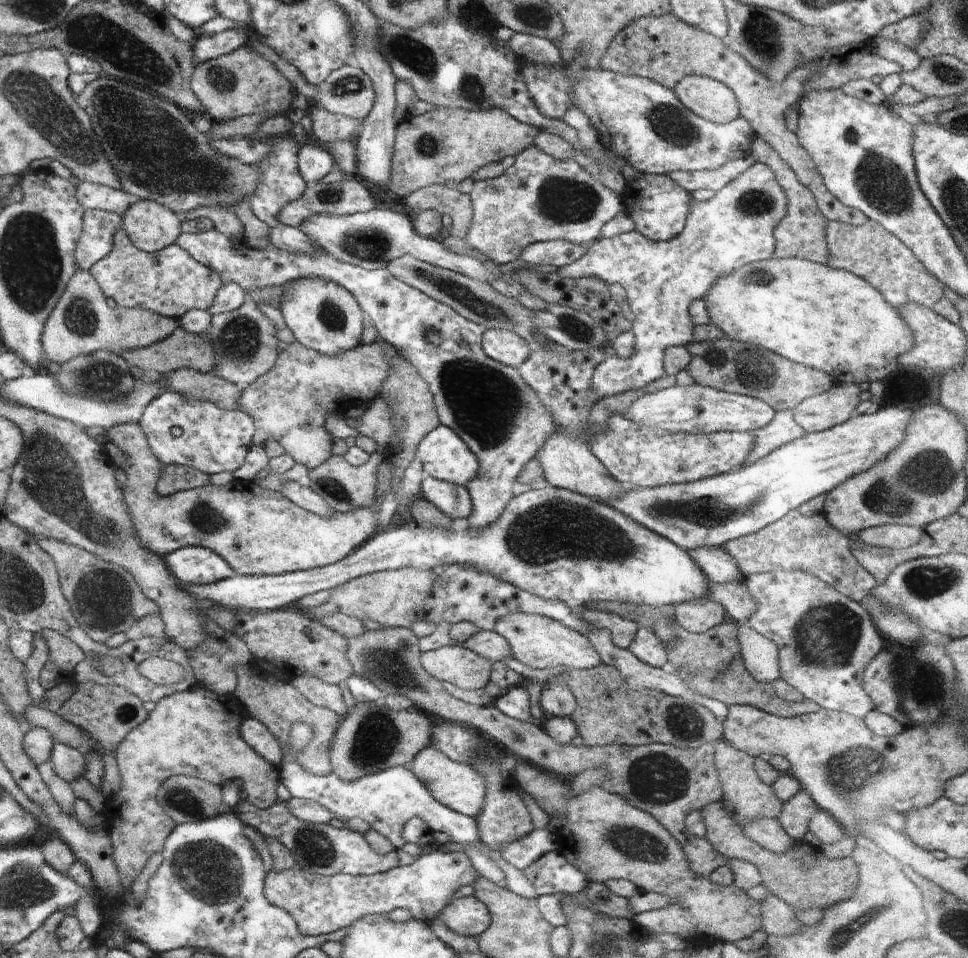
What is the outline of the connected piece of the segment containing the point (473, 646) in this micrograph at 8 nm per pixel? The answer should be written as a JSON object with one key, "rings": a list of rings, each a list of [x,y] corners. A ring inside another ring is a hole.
{"rings":[[[483,631],[474,634],[470,640],[465,640],[464,648],[468,648],[476,654],[480,654],[492,663],[496,661],[505,662],[512,655],[509,642],[494,631]]]}

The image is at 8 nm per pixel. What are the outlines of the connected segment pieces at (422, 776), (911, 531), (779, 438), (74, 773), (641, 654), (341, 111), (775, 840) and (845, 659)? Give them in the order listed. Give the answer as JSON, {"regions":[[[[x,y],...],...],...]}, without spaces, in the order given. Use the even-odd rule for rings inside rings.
{"regions":[[[[428,746],[423,748],[412,760],[409,769],[414,776],[421,780],[438,804],[450,808],[450,810],[475,818],[483,809],[487,785],[485,780],[467,764],[460,764],[450,760],[443,752]]],[[[881,524],[861,530],[858,540],[864,545],[905,549],[912,544],[918,544],[922,536],[922,529],[897,524]]],[[[794,409],[775,411],[774,418],[764,428],[758,428],[752,432],[754,448],[752,448],[748,460],[742,464],[742,467],[754,464],[756,460],[768,456],[776,448],[804,436],[804,433],[802,427],[798,426],[794,420]]],[[[64,743],[54,744],[51,762],[57,775],[67,782],[73,782],[85,776],[83,750],[72,748]]],[[[640,628],[627,648],[646,664],[654,668],[668,668],[668,658],[662,641],[650,629]]],[[[355,64],[334,69],[318,87],[318,106],[358,122],[370,114],[374,98],[370,77]]],[[[762,818],[760,822],[746,822],[741,829],[750,840],[774,854],[788,854],[796,844],[796,840],[784,832],[778,819]]],[[[800,570],[754,574],[744,581],[756,604],[748,624],[778,647],[779,678],[820,709],[845,712],[861,719],[868,714],[873,706],[862,688],[862,672],[866,664],[886,646],[886,642],[882,640],[878,629],[874,628],[864,605],[840,594],[816,575]]]]}

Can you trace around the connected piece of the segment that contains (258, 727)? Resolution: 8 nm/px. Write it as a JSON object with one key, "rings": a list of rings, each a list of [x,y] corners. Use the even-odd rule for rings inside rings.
{"rings":[[[250,716],[245,717],[240,724],[240,736],[266,762],[273,764],[276,768],[281,766],[284,760],[282,746],[259,720]]]}

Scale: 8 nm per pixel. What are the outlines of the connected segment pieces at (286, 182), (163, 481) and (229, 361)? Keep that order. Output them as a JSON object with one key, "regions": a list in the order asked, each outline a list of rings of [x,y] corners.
{"regions":[[[[289,134],[286,136],[274,136],[274,138],[268,138],[265,141],[272,148],[272,152],[266,158],[262,158],[258,164],[254,164],[254,166],[258,166],[260,178],[258,178],[258,184],[256,184],[254,194],[251,196],[250,208],[252,208],[256,218],[259,218],[264,224],[272,228],[279,222],[278,210],[284,204],[294,202],[307,189],[308,185],[304,182],[298,170],[297,156],[300,146],[296,138]]],[[[163,464],[158,476],[157,491],[160,496],[166,496],[206,485],[210,485],[210,476],[194,467]]],[[[247,297],[240,308],[216,314],[211,316],[211,319],[211,327],[201,335],[210,340],[216,356],[216,368],[212,372],[214,375],[245,387],[274,368],[282,346],[276,338],[274,324],[262,314],[260,307],[252,298]]]]}

